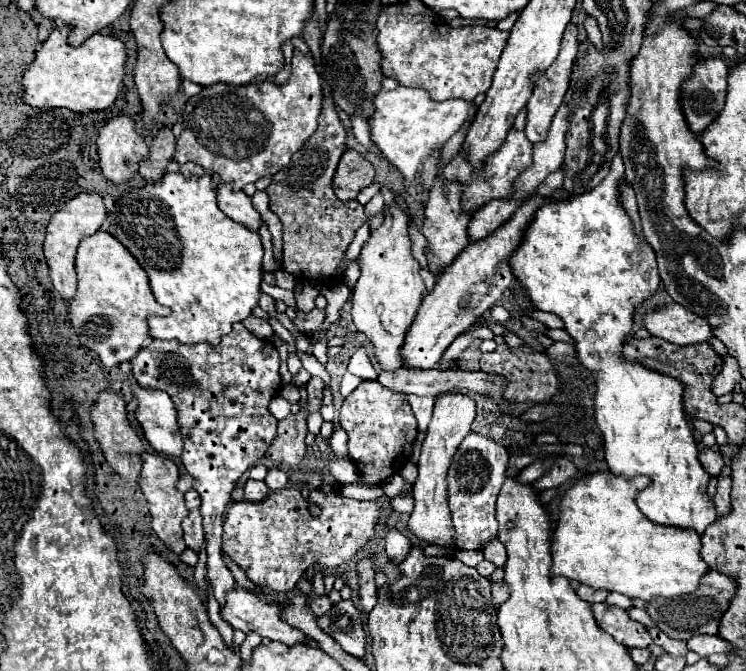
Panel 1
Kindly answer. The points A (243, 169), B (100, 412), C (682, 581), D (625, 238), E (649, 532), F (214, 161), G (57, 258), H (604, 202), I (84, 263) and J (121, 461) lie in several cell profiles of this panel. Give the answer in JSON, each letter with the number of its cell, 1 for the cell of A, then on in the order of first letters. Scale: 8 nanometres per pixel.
{"A":1,"B":2,"C":3,"D":4,"E":3,"F":1,"G":5,"H":4,"I":6,"J":2}

